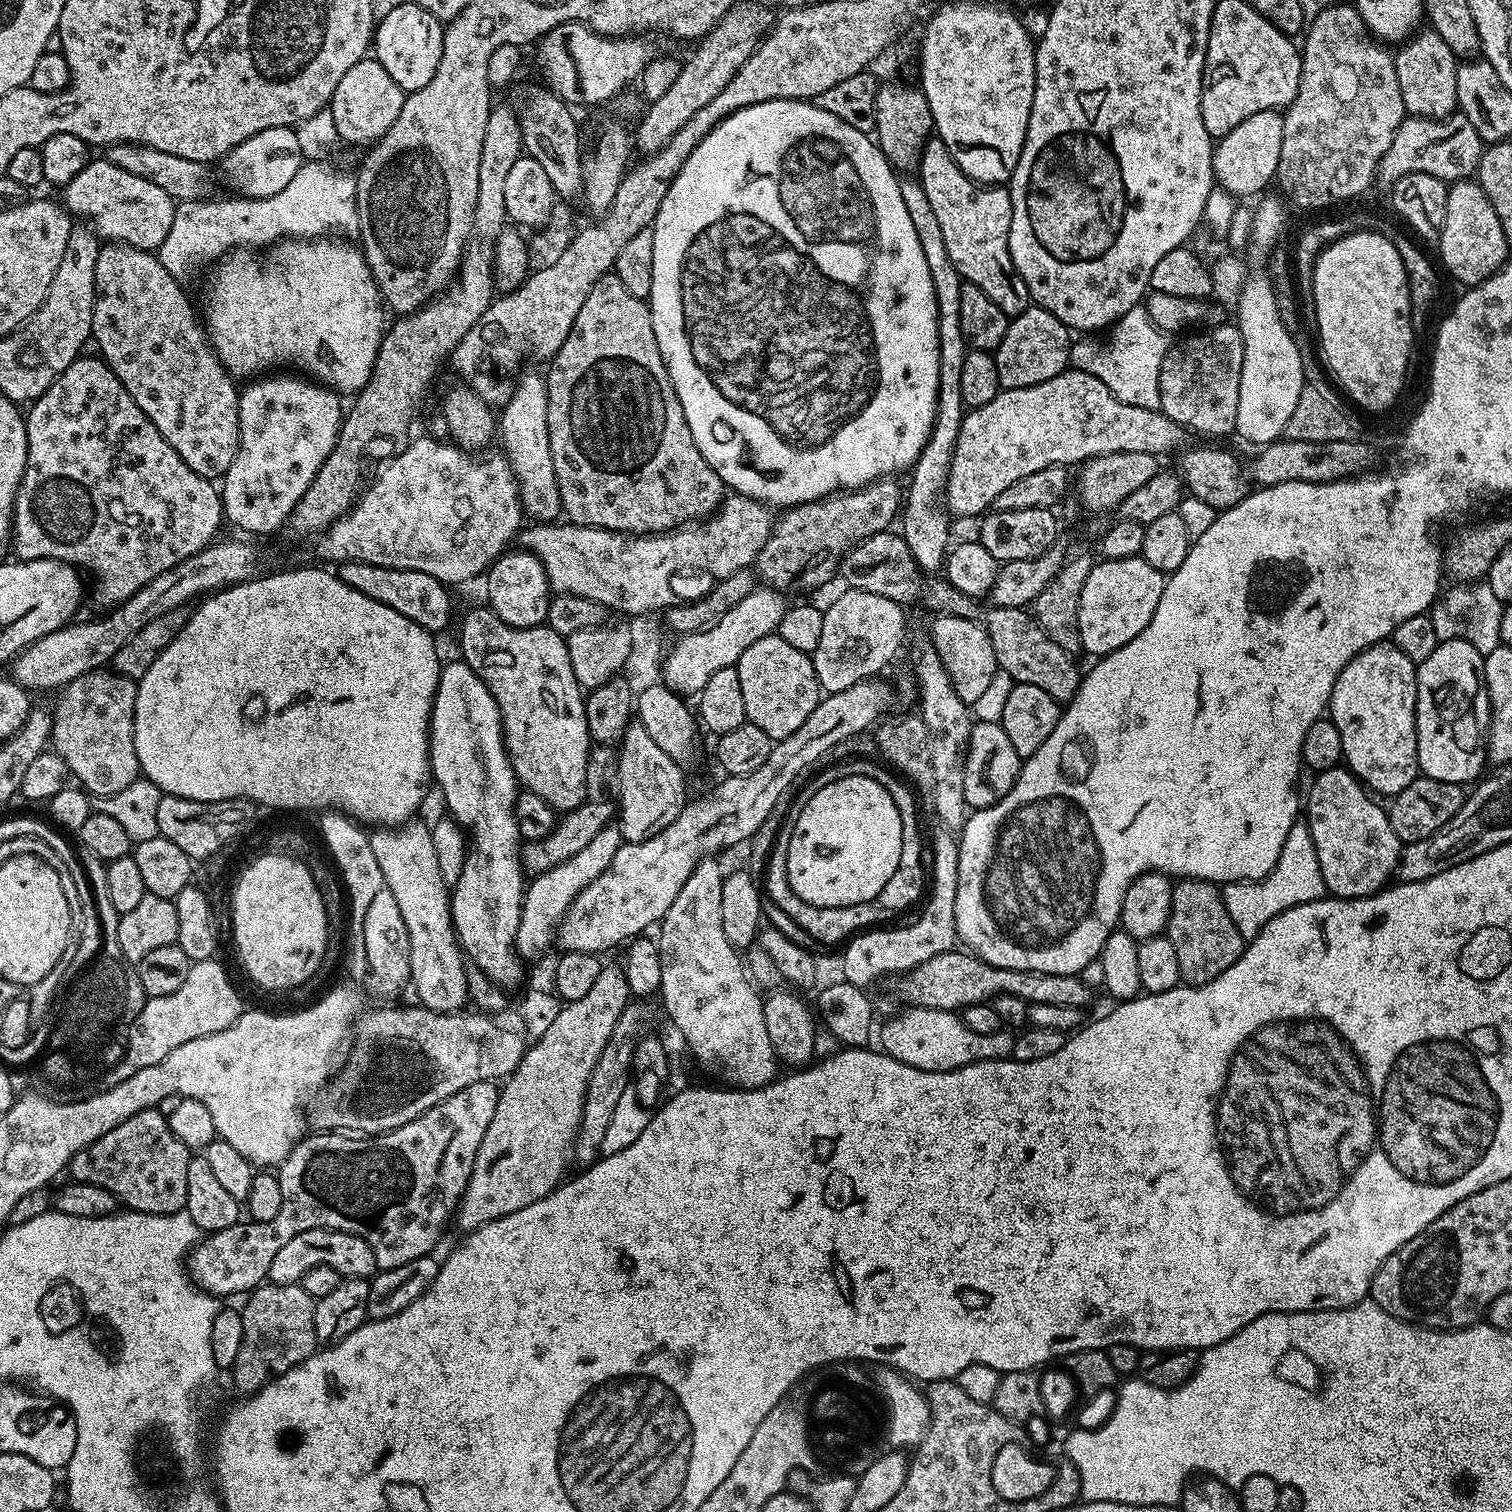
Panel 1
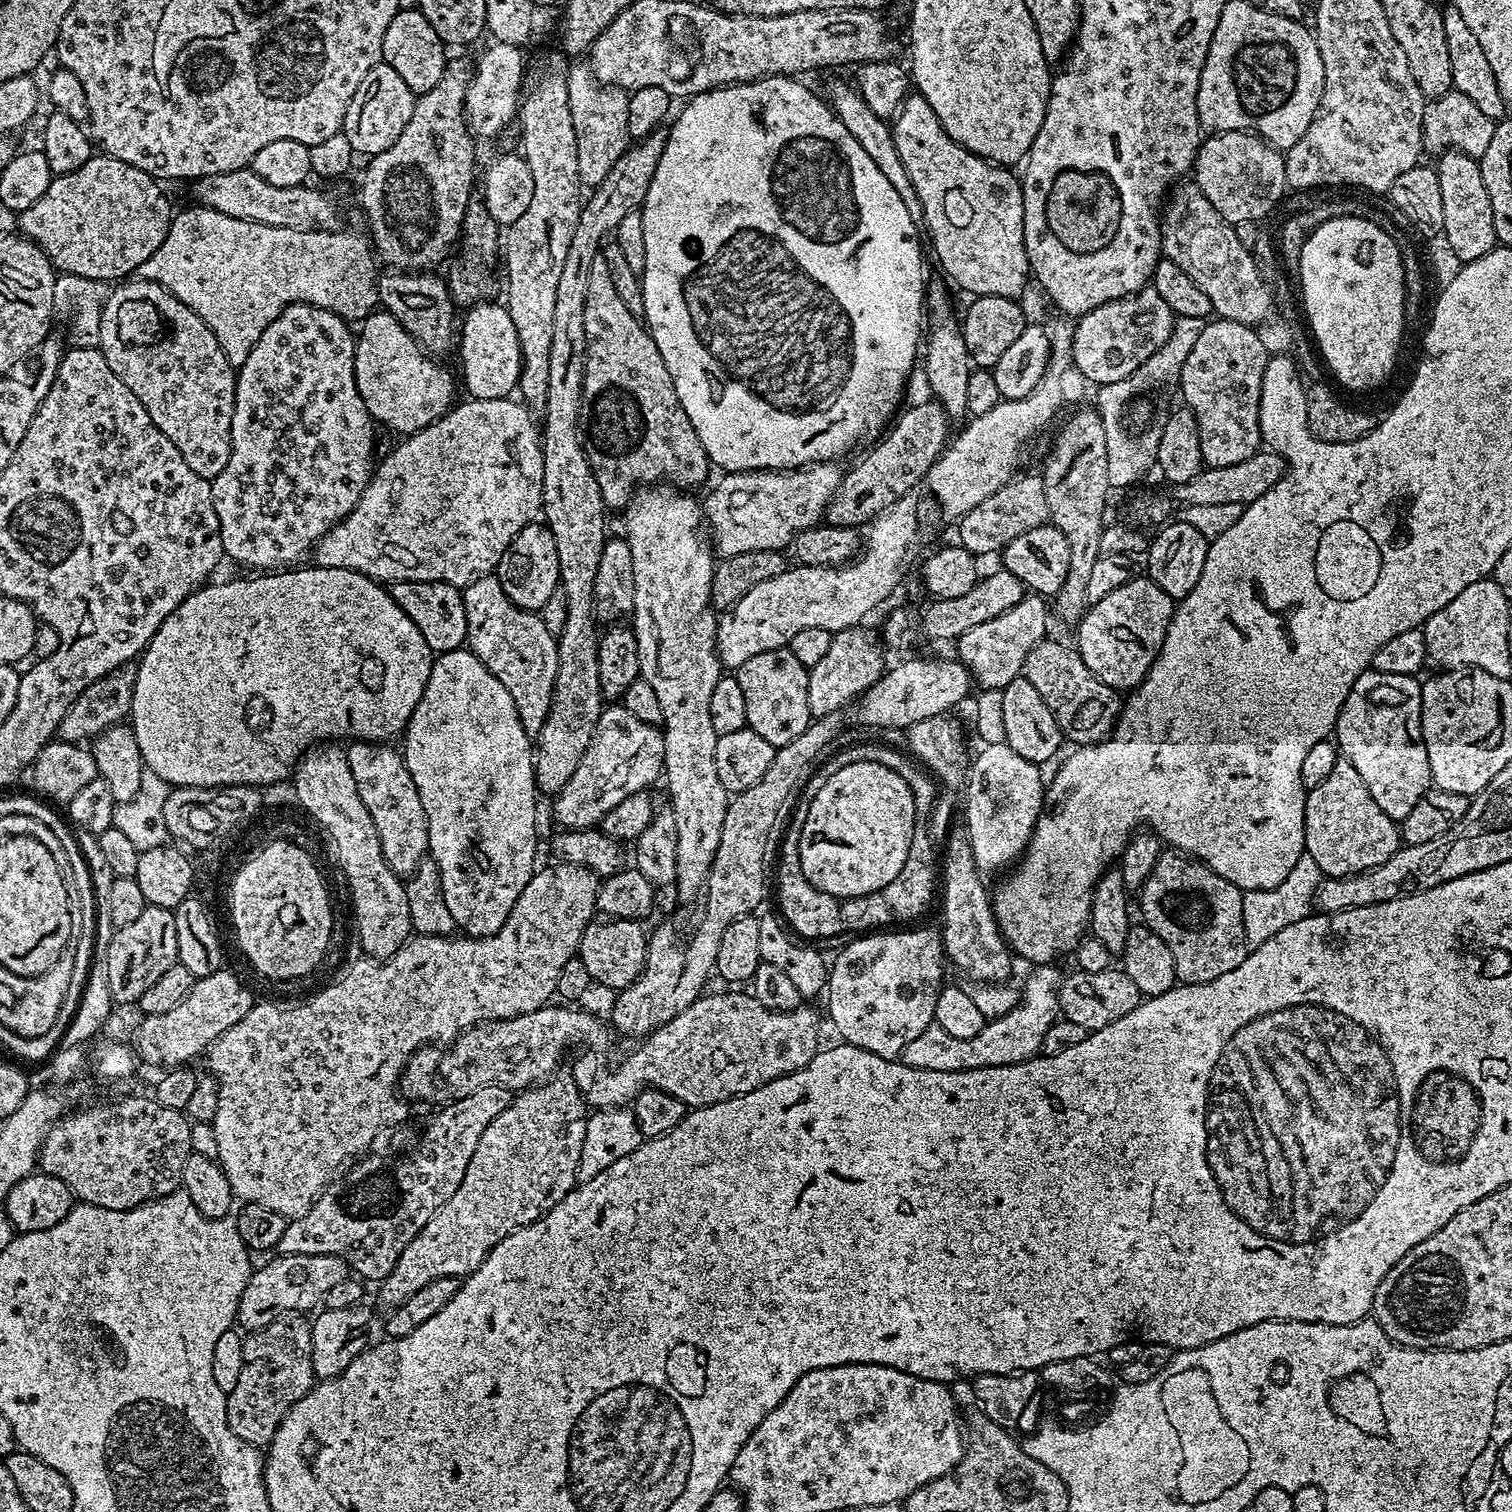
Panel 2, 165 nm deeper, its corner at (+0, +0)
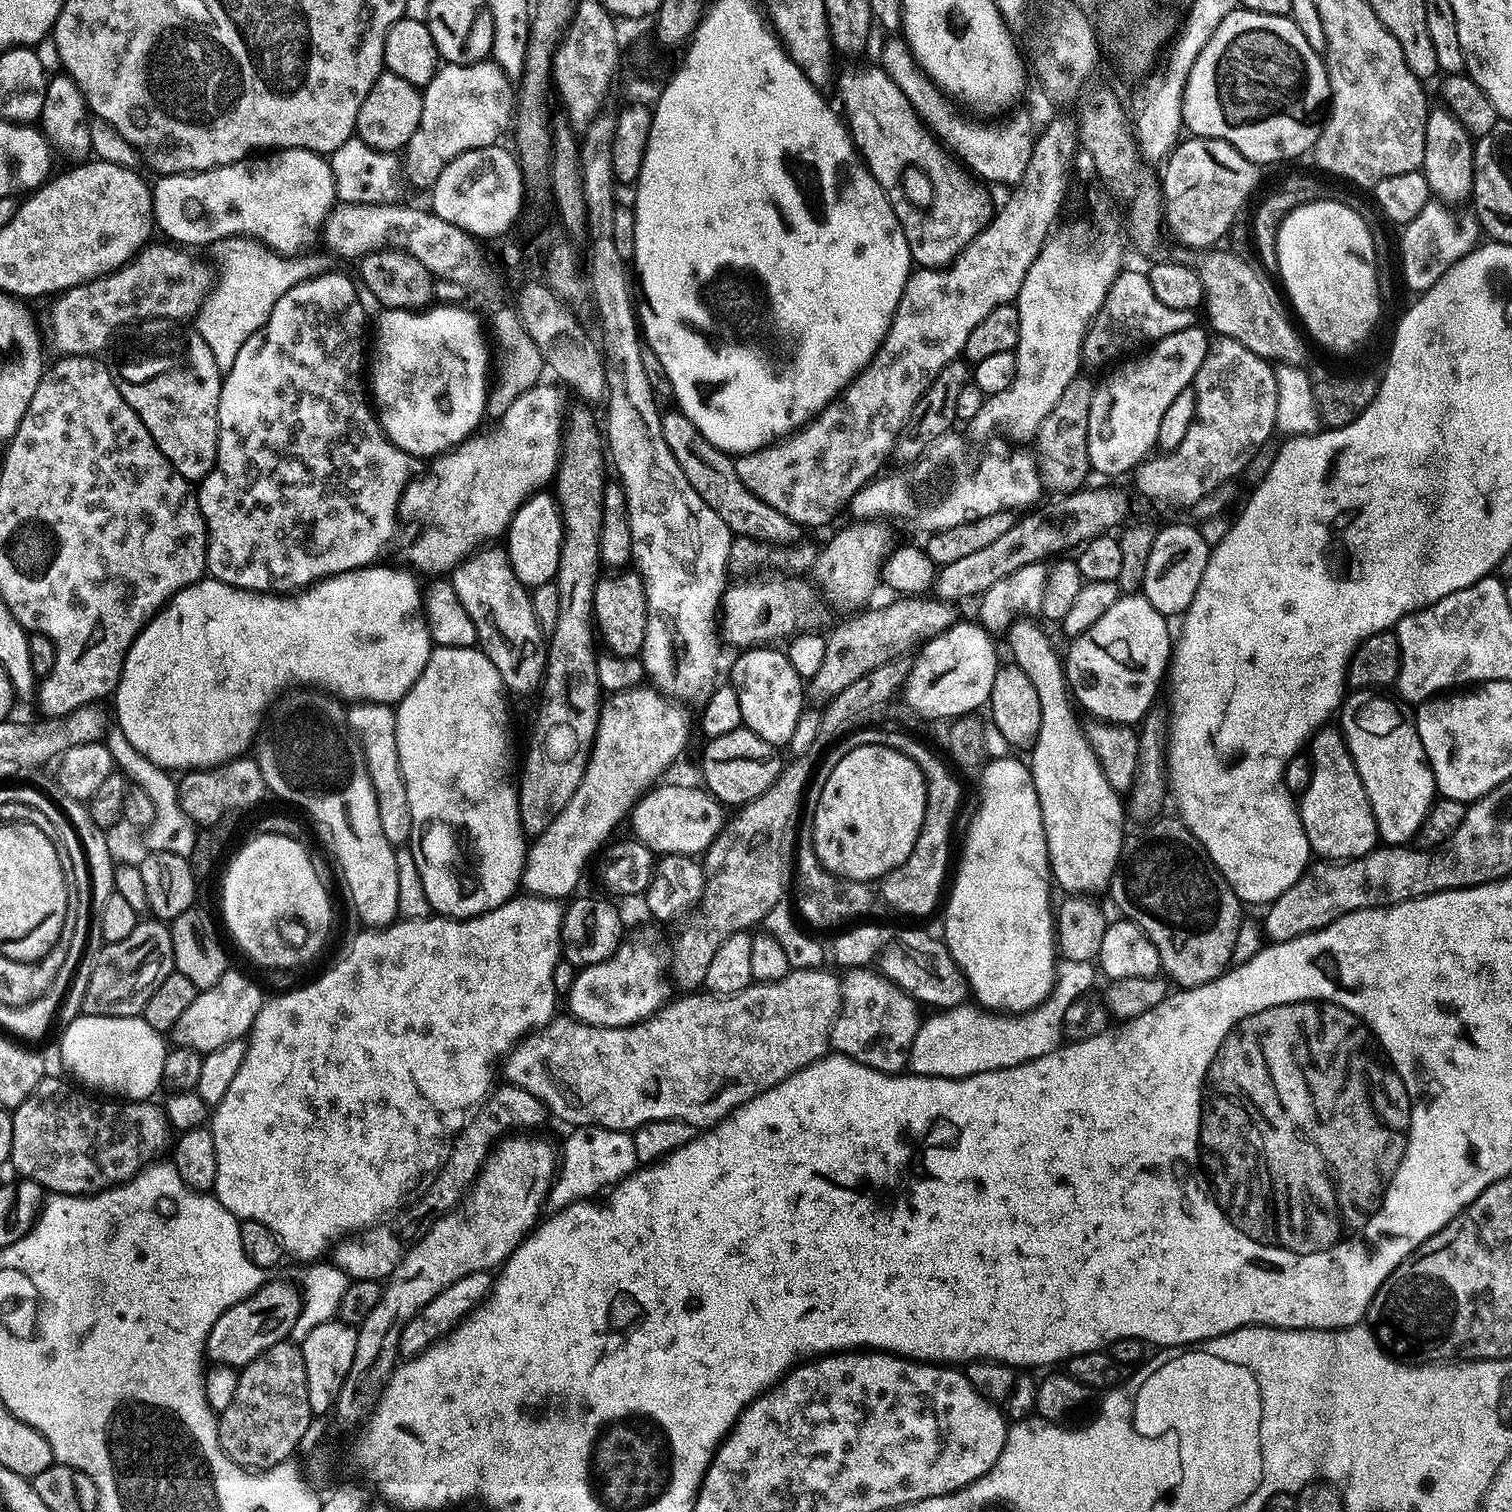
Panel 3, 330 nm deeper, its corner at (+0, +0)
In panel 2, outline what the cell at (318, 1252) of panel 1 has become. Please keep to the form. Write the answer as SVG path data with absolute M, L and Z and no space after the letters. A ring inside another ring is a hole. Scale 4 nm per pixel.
M294 1254L293 1256L277 1255L276 1260L255 1269L246 1282L246 1290L242 1290L242 1298L238 1302L236 1324L249 1333L257 1332L259 1328L270 1326L279 1316L285 1314L308 1314L315 1304L319 1305L324 1296L338 1282L349 1279L350 1269L346 1261L330 1254Z

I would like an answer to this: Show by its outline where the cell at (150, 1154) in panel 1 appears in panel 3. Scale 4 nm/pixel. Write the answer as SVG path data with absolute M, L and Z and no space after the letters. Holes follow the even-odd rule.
M52 1074L45 1075L40 1085L30 1094L30 1098L26 1098L26 1102L19 1104L11 1113L12 1155L10 1164L11 1167L14 1166L20 1171L19 1175L23 1179L36 1180L52 1194L90 1196L113 1186L123 1185L145 1166L151 1165L155 1161L152 1160L155 1156L162 1155L164 1151L165 1155L169 1151L170 1123L167 1112L160 1104L152 1104L156 1102L148 1100L105 1102L73 1086L67 1079L64 1080L59 1080Z

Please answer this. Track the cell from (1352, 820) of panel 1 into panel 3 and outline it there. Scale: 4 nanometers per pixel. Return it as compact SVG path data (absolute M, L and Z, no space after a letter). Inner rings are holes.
M1339 727L1321 728L1310 741L1310 755L1310 786L1302 794L1298 804L1300 821L1304 827L1304 839L1308 841L1309 849L1315 855L1317 852L1320 855L1317 857L1324 862L1353 860L1373 851L1378 844L1376 819L1366 798L1362 778L1358 778L1354 758Z

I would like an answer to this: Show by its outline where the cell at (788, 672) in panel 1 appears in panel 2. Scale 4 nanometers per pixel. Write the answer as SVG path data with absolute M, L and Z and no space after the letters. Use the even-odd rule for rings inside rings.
M788 647L770 650L766 654L754 654L750 662L735 669L736 681L738 686L742 686L742 694L746 698L747 727L762 734L762 738L766 738L766 742L770 742L775 749L786 746L786 742L794 742L794 738L798 738L798 734L802 734L802 730L806 730L810 722L807 706L808 674L809 669L804 668L802 662L798 662L798 658L794 658Z

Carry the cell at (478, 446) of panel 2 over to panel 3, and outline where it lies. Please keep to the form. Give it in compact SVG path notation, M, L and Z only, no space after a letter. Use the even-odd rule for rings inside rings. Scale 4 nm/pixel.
M544 382L537 383L535 387L516 396L495 424L496 428L489 432L477 431L455 448L440 453L429 463L432 465L429 466L428 473L421 480L413 479L404 489L402 500L406 508L408 504L409 514L428 519L428 525L421 530L420 537L408 548L408 560L417 573L451 573L481 546L495 541L492 540L495 536L503 537L512 524L514 514L527 502L529 496L536 495L545 486L553 483L556 464L560 460L562 439L559 390L547 388Z

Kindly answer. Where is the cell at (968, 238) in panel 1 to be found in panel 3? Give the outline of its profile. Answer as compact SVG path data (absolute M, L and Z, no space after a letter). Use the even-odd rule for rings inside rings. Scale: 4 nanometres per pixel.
M873 66L865 72L846 73L840 80L840 92L848 110L846 124L852 143L896 209L896 217L904 228L913 261L920 268L942 268L951 264L992 219L994 204L992 208L992 196L987 192L989 189L971 171L965 170L961 161L953 158L948 148L921 122L910 104L910 98L906 98L903 90L884 73L883 68Z

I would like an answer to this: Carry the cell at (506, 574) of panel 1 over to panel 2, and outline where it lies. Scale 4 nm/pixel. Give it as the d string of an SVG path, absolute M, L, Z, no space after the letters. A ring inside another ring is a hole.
M543 523L527 524L506 546L502 558L498 562L494 575L502 582L502 590L506 590L506 598L514 602L514 606L524 608L527 612L539 613L542 606L560 587L560 571L558 570L558 546L554 546L554 534Z

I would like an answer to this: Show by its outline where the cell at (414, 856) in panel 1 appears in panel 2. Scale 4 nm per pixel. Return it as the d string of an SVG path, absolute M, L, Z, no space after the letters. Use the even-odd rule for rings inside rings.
M358 740L347 745L350 774L354 774L354 786L358 786L358 798L362 798L362 806L370 810L370 818L374 822L374 830L378 830L378 842L382 846L382 854L401 878L411 876L412 871L429 855L428 850L428 819L426 810L422 810L422 798L418 798L418 786L414 786L414 778L410 778L410 770L404 764L404 757L384 742Z

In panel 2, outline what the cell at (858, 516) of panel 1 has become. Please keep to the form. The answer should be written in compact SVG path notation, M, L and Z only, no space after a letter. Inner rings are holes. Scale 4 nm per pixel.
M928 398L925 404L916 404L902 412L887 429L888 436L881 435L881 440L853 468L843 473L838 490L826 509L827 523L836 528L859 529L927 477L932 463L947 443L950 421L935 398Z

